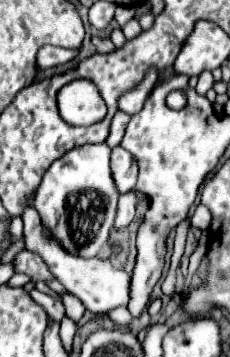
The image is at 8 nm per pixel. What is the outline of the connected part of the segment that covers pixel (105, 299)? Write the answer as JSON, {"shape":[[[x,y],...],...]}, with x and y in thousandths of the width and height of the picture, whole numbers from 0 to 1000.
{"shape":[[[113,583],[113,627],[104,627],[104,689],[113,700],[174,711],[183,728],[209,739],[209,756],[226,773],[313,824],[348,829],[365,857],[409,874],[409,880],[470,880],[496,857],[548,852],[557,846],[557,796],[565,773],[530,756],[504,751],[470,723],[452,717],[409,717],[409,723],[357,723],[357,717],[313,717],[304,706],[261,689],[261,678],[226,661],[226,650],[191,633],[174,616],[165,594],[148,583]]]}

